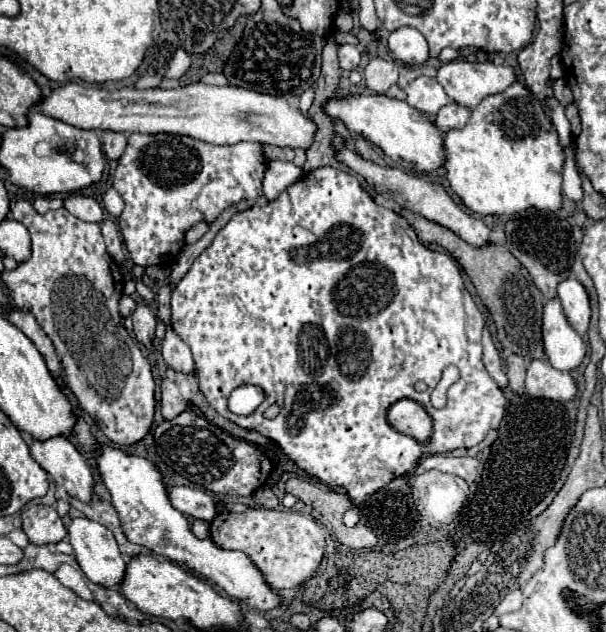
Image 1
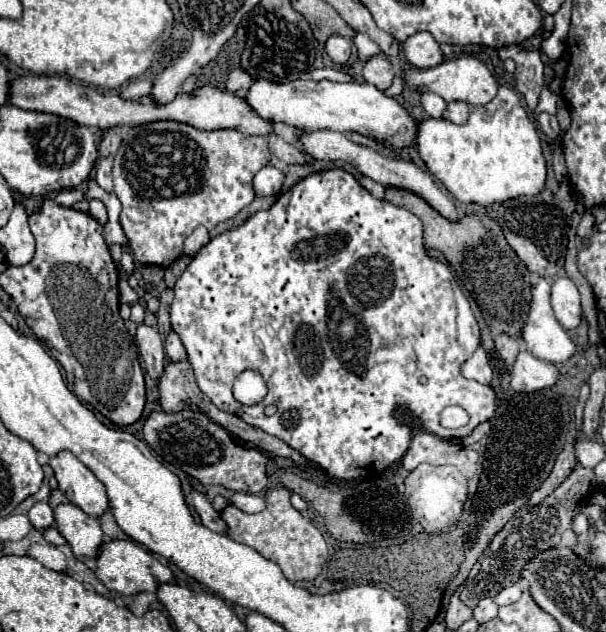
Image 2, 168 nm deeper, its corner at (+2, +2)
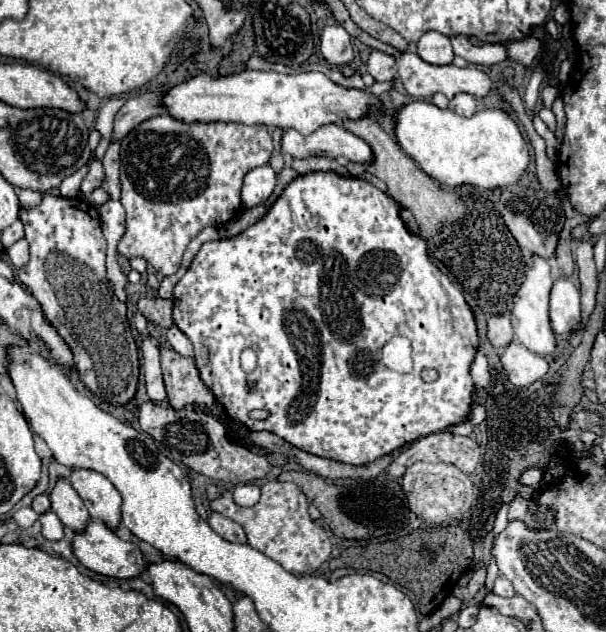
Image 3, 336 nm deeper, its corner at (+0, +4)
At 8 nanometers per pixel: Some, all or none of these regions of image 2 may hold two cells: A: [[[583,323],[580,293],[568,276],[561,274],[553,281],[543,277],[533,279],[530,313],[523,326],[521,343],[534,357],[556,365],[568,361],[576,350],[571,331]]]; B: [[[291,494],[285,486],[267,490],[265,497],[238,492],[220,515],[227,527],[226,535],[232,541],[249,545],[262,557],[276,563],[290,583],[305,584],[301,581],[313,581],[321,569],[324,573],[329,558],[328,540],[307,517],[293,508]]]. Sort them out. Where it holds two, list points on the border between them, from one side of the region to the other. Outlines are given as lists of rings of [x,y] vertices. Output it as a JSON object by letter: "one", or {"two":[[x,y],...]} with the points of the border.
{"A":{"two":[[552,281],[550,305],[553,314],[570,331]]},"B":{"two":[[264,497],[264,508],[253,513],[246,512],[231,503]]}}

